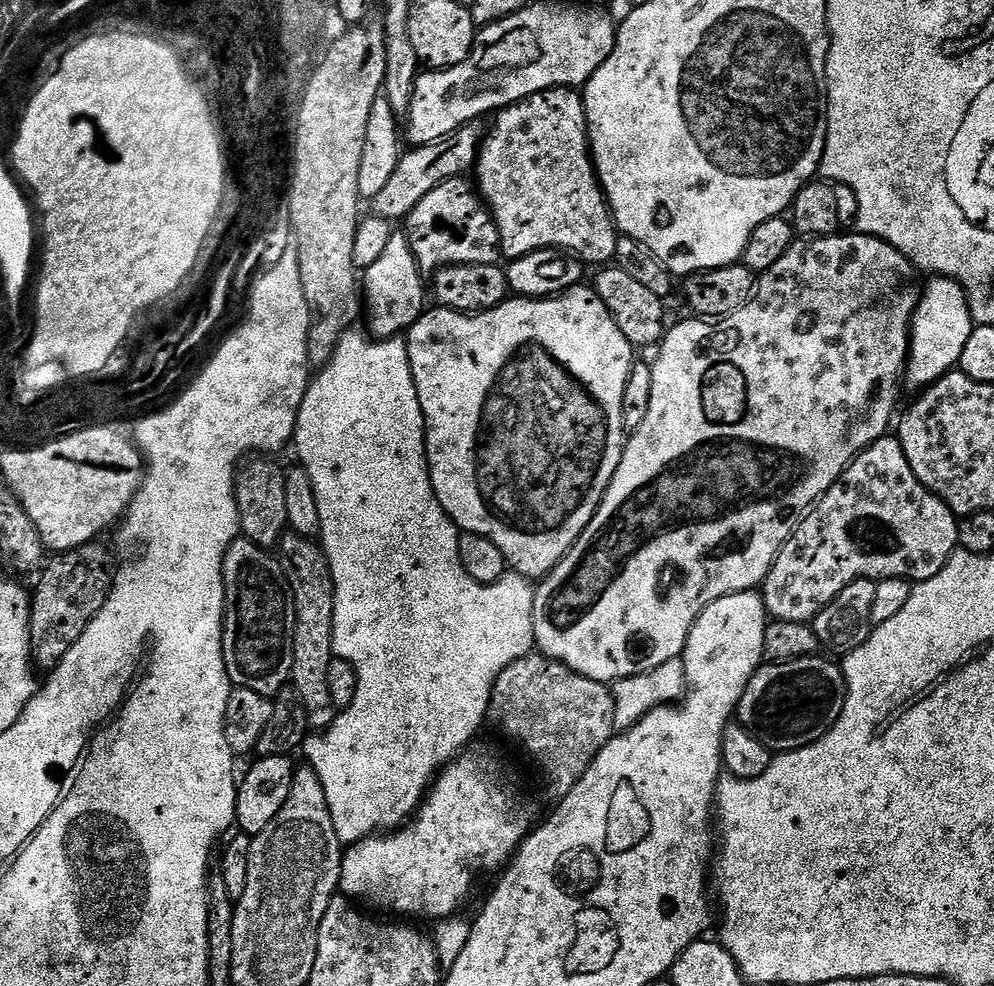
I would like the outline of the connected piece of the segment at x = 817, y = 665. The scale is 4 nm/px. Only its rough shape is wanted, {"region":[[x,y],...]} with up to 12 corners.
{"region":[[817,654],[768,662],[736,716],[772,753],[838,722],[843,667]]}

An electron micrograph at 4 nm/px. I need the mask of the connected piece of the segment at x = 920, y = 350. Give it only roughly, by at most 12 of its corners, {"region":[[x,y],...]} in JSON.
{"region":[[923,285],[907,379],[936,383],[974,327],[964,288]]}

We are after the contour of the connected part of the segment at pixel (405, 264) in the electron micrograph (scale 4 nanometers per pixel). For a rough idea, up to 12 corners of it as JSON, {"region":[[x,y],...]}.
{"region":[[407,235],[362,272],[367,331],[403,337],[426,310]]}

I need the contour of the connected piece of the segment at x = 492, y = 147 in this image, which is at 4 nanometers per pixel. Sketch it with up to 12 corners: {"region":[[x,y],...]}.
{"region":[[583,95],[510,105],[474,184],[513,261],[615,261]]}

